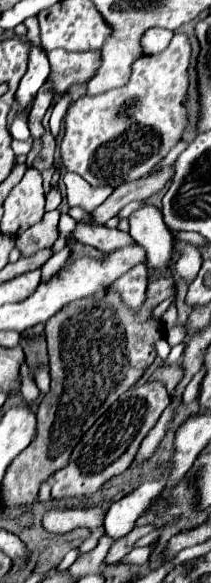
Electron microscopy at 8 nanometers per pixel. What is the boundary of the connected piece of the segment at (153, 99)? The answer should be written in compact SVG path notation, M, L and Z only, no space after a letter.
M177 31L165 51L133 61L127 85L99 95L85 93L73 101L65 115L65 135L59 145L65 171L79 173L93 187L107 185L113 189L149 175L185 133L189 61L189 37Z

